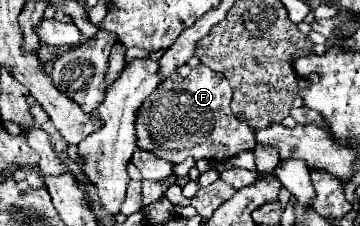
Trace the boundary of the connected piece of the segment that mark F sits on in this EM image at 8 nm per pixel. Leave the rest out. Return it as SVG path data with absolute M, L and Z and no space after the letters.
M199 64L189 76L167 76L137 110L135 134L137 148L153 152L171 164L181 164L187 156L211 162L227 162L229 158L255 148L255 130L247 122L239 122L229 108L231 86L221 72Z

